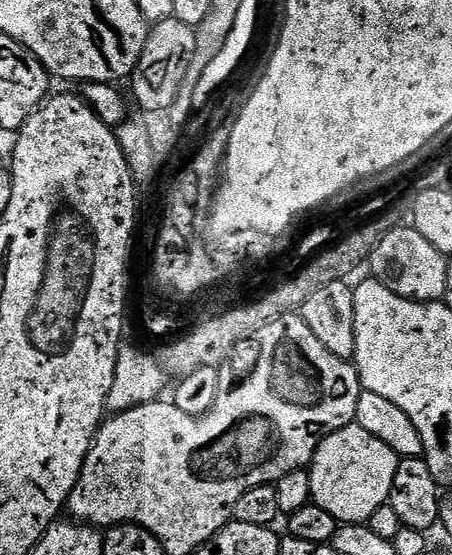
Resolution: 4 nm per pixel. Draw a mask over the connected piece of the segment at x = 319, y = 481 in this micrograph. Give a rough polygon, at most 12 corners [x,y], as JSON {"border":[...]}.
{"border":[[353,424],[320,439],[311,501],[337,523],[367,523],[399,463]]}

